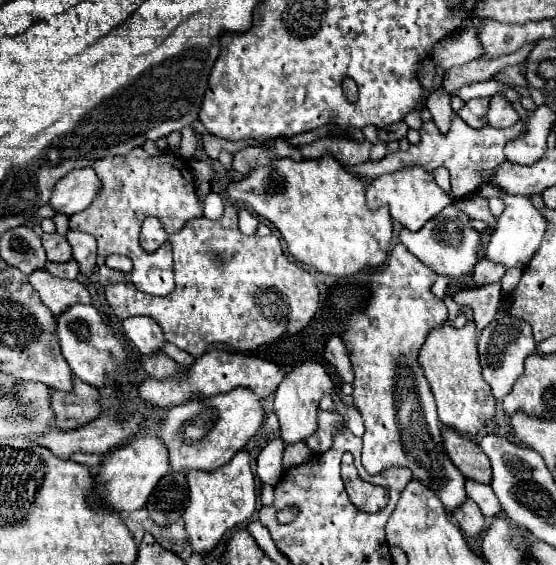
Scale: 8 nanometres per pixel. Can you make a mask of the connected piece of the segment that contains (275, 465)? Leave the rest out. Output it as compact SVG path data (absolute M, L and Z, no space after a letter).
M278 437L270 439L262 447L262 451L256 459L256 473L262 483L268 483L268 485L278 483L278 479L282 475L282 451L284 451L284 443Z

